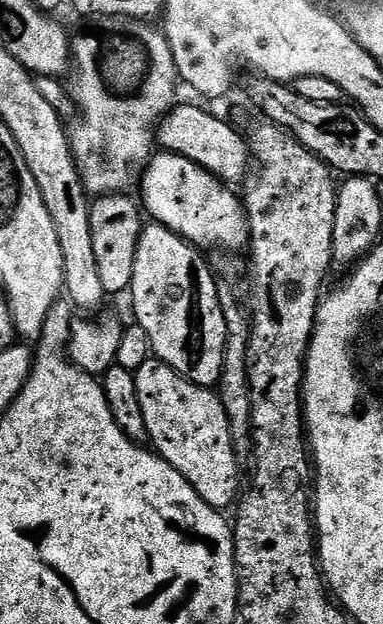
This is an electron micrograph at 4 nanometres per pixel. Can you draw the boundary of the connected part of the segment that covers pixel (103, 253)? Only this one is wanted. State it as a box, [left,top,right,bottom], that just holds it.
[89,193,143,295]

